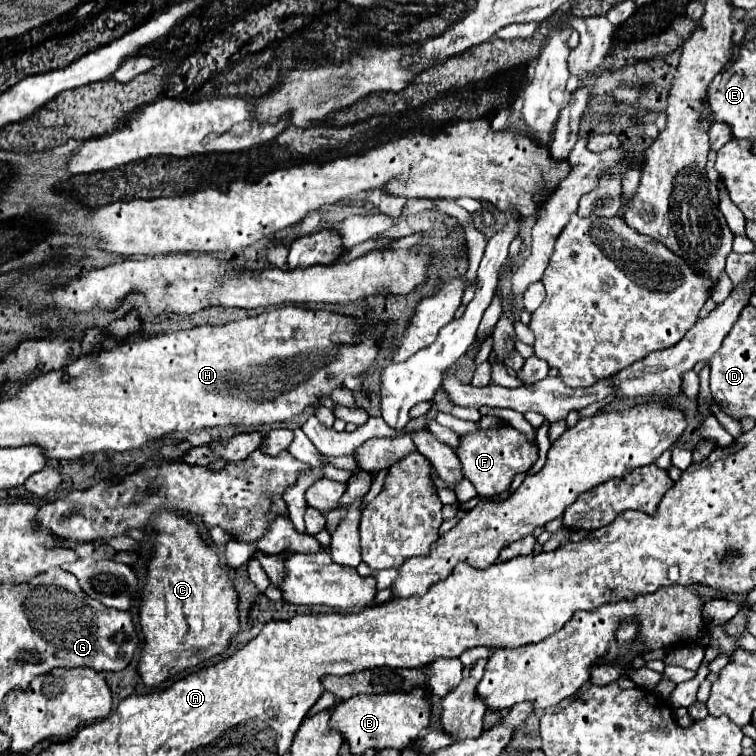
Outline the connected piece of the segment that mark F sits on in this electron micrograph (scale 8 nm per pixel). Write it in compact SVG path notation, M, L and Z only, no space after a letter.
M490 428L490 430L478 430L476 434L462 436L462 444L458 450L458 458L462 462L464 478L468 478L474 488L478 490L478 496L496 496L508 490L514 474L526 472L538 458L538 448L532 446L524 434L508 428Z

